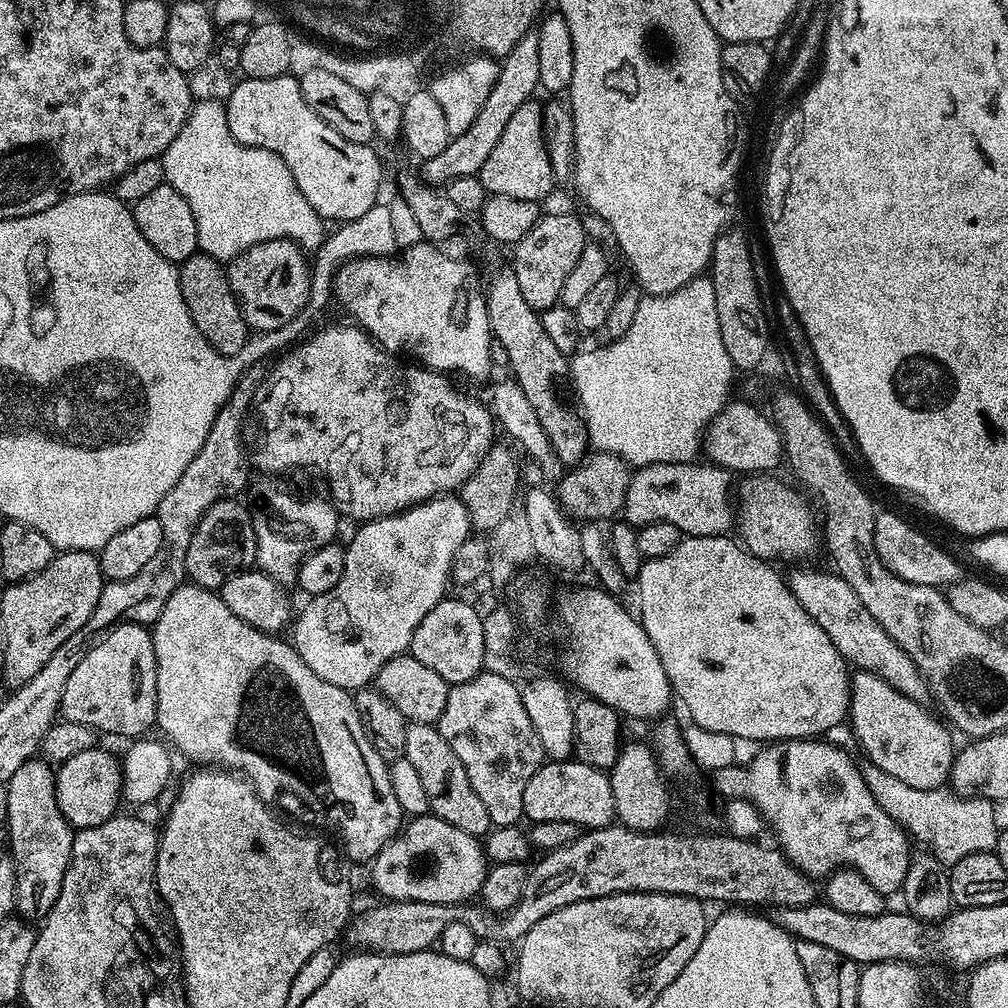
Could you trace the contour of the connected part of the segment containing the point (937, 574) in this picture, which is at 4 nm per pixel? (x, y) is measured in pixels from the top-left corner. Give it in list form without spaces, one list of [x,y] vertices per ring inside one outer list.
[[[877,511],[874,522],[874,550],[890,571],[906,582],[951,586],[961,579],[960,564],[944,548],[939,548],[928,536],[911,528],[900,516],[892,512]]]

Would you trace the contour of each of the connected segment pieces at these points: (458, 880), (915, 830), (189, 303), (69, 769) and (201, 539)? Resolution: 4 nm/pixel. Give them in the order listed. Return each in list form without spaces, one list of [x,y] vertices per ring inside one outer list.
[[[429,814],[409,819],[402,830],[397,832],[396,837],[386,846],[382,846],[380,853],[370,861],[373,884],[371,887],[388,902],[417,900],[431,904],[463,904],[479,893],[489,867],[490,861],[484,854],[483,843],[477,837]]]
[[[867,763],[861,774],[875,801],[884,813],[895,816],[897,823],[946,866],[956,864],[970,853],[995,851],[1000,822],[996,820],[995,803],[984,797],[960,797],[945,789],[916,790],[898,782],[894,775]]]
[[[197,254],[179,265],[182,298],[186,298],[186,310],[190,310],[190,318],[198,330],[224,356],[233,356],[246,346],[250,329],[244,320],[244,310],[239,299],[232,293],[225,265],[212,256]]]
[[[102,748],[82,750],[82,754],[74,754],[74,758],[55,769],[58,810],[73,829],[102,826],[102,822],[117,815],[116,803],[119,805],[122,800],[122,772],[117,761],[115,764],[111,754],[103,752]]]
[[[239,499],[219,500],[202,514],[198,526],[194,530],[194,538],[190,538],[190,550],[186,550],[186,576],[191,583],[199,588],[218,590],[235,574],[251,569],[256,563],[256,535],[252,525],[253,513],[247,512],[240,505]]]

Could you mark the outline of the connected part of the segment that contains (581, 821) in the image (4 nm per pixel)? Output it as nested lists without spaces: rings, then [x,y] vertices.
[[[575,758],[545,762],[540,765],[534,778],[530,778],[530,782],[526,782],[526,794],[522,797],[524,816],[527,819],[530,818],[529,821],[532,824],[538,822],[574,822],[588,830],[609,827],[616,820],[616,811],[614,810],[614,790],[610,790],[608,778],[609,773],[607,771],[581,764]]]

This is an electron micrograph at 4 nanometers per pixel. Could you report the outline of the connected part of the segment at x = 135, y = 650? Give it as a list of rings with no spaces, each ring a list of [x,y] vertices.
[[[118,624],[103,636],[99,644],[89,650],[86,658],[74,666],[74,674],[70,674],[66,681],[66,690],[62,690],[60,712],[63,719],[82,722],[101,733],[127,738],[143,737],[147,733],[144,731],[156,724],[156,659],[151,631],[142,624]]]

